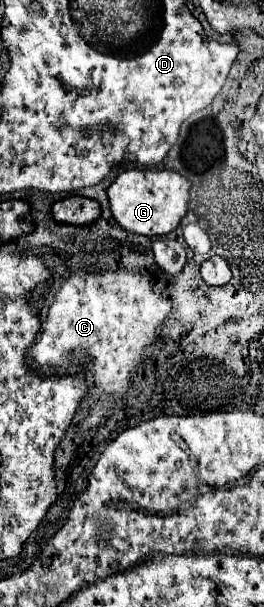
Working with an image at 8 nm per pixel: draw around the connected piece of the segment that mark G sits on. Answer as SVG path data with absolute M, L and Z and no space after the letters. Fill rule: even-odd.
M128 169L112 181L106 193L110 201L110 211L122 229L146 237L156 237L166 235L180 225L188 209L188 191L190 181L186 181L186 177L176 171Z

